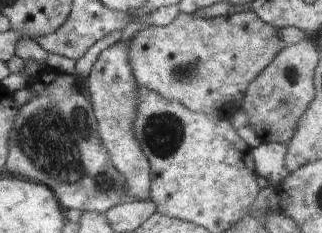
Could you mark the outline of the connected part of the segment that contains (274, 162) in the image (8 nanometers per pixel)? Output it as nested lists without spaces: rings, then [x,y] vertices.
[[[261,143],[252,148],[256,164],[256,174],[265,178],[269,185],[279,188],[289,176],[288,166],[285,165],[285,155],[288,152],[286,144]]]

